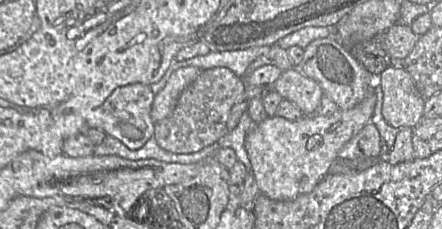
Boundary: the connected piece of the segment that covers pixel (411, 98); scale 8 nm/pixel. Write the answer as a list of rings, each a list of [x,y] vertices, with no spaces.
[[[392,64],[379,77],[385,121],[394,128],[414,128],[423,119],[425,99],[410,74]]]

